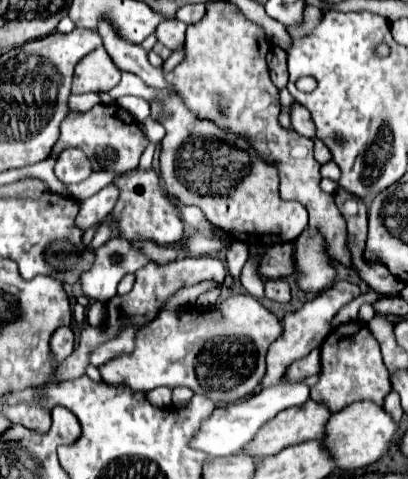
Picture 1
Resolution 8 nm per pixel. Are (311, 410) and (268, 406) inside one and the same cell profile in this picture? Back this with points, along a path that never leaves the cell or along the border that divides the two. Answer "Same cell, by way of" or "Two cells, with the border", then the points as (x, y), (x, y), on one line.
Two cells, with the border (265, 426), (276, 415), (279, 415), (279, 412), (285, 411), (290, 407), (303, 405), (311, 398)

